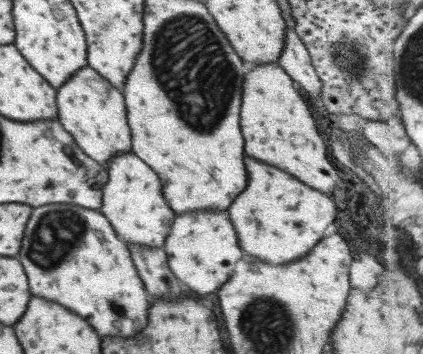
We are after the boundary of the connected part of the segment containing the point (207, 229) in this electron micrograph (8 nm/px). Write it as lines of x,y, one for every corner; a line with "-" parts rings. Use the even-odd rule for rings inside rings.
191,210
189,213
175,215
162,248
169,270
186,292
193,296
205,296
217,290
223,282
227,282
235,262
241,258
227,210

